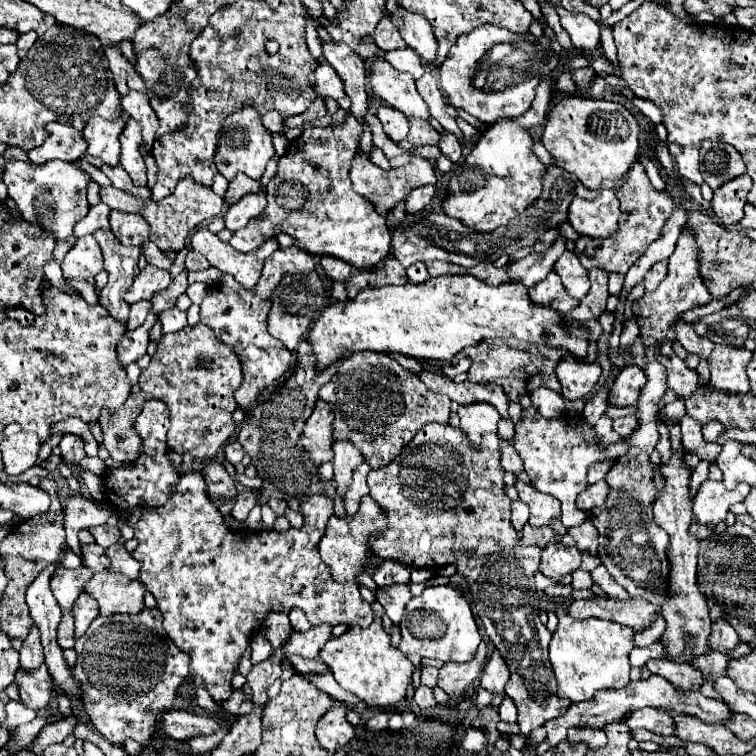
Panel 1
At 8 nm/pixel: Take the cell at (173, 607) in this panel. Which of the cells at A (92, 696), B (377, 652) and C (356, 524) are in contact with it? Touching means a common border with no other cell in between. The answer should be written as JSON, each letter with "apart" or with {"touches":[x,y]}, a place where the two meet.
{"A":{"touches":[174,643]},"B":{"touches":[361,624]},"C":{"touches":[326,563]}}

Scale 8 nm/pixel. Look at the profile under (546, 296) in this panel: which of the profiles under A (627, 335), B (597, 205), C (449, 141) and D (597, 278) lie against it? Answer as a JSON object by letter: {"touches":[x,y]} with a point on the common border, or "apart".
{"A":"apart","B":"apart","C":"apart","D":{"touches":[573,307]}}

